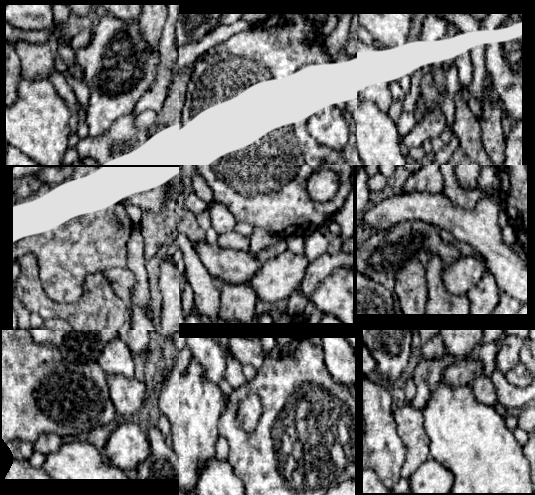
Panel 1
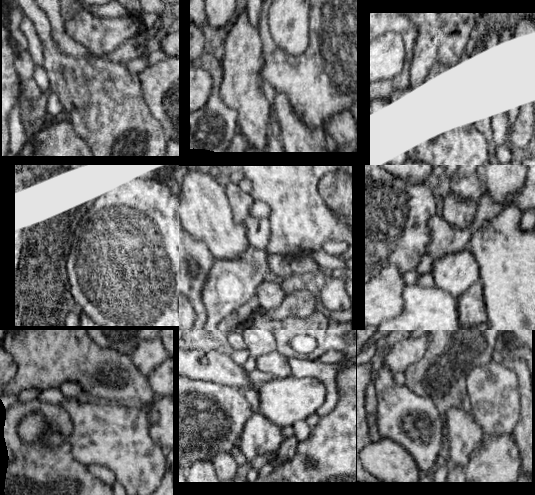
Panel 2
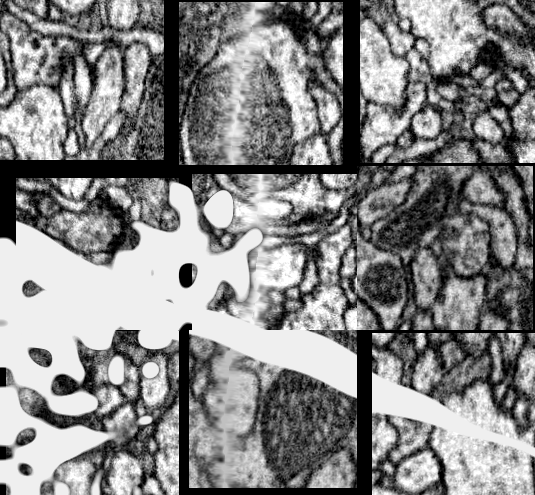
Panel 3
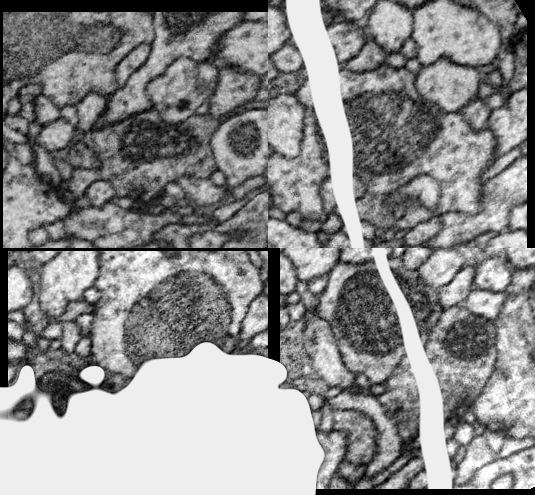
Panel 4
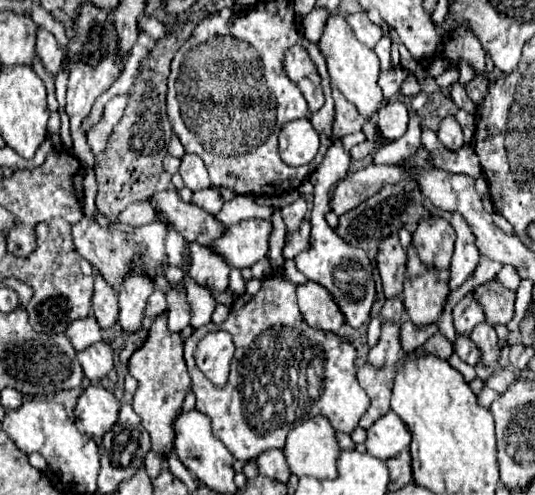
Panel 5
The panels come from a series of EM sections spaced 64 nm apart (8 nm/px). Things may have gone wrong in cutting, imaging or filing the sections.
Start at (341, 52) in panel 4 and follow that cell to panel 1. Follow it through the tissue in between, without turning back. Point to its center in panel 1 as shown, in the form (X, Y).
(427, 377)

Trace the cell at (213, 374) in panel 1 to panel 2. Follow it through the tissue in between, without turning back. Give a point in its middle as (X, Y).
(254, 2)

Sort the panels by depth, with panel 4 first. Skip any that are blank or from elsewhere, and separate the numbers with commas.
4, 2, 3, 5, 1

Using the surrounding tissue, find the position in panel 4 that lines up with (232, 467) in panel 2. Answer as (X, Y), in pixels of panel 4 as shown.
(407, 253)

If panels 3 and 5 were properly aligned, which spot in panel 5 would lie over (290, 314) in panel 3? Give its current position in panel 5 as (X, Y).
(244, 296)

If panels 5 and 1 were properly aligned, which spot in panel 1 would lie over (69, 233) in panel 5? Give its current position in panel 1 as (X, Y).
(111, 281)

